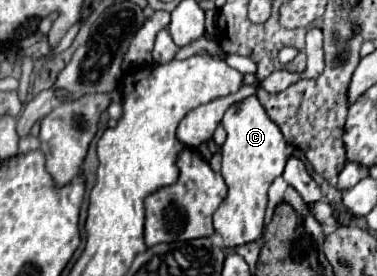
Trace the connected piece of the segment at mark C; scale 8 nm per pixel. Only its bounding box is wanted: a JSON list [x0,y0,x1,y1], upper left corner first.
[213,96,289,248]

